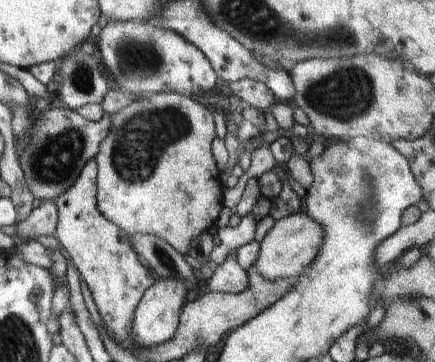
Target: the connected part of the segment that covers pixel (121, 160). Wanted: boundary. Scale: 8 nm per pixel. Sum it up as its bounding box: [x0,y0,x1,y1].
[94,92,223,256]

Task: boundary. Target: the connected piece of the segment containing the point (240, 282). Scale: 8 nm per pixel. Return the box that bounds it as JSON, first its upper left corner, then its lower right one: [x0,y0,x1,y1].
[205,252,250,294]

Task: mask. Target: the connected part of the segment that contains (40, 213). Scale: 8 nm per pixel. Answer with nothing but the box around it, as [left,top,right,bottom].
[14,201,58,246]

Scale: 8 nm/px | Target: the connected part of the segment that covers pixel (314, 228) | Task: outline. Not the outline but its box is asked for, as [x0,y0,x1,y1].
[254,213,324,281]

